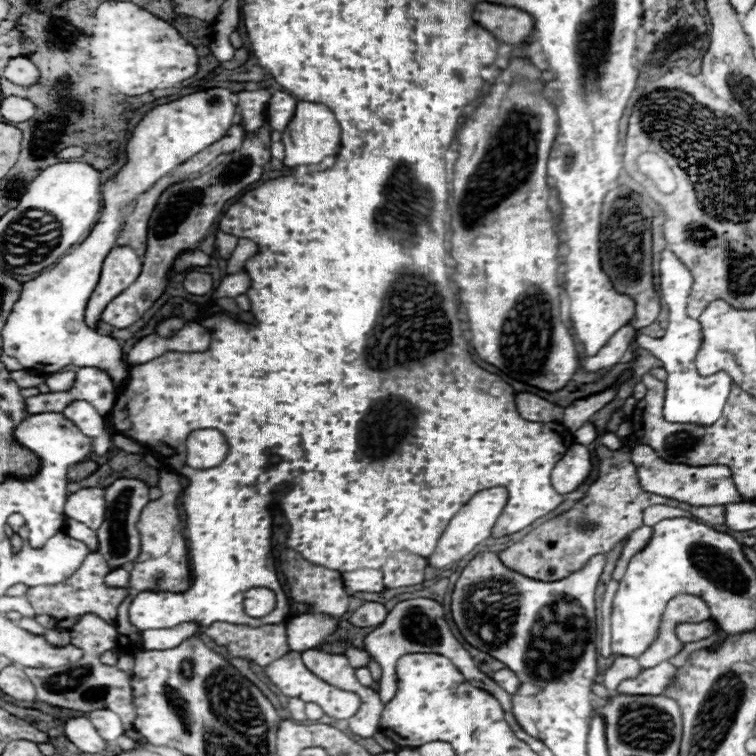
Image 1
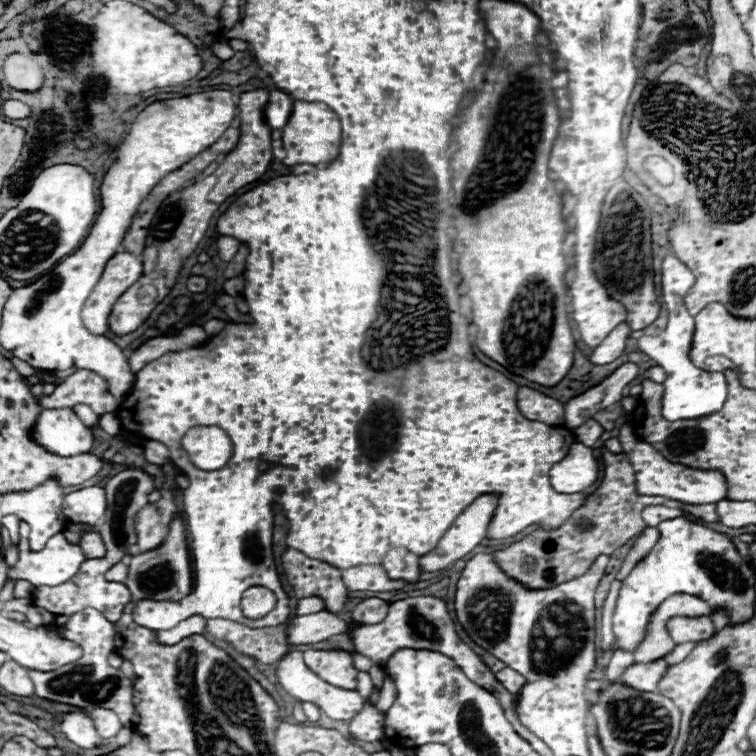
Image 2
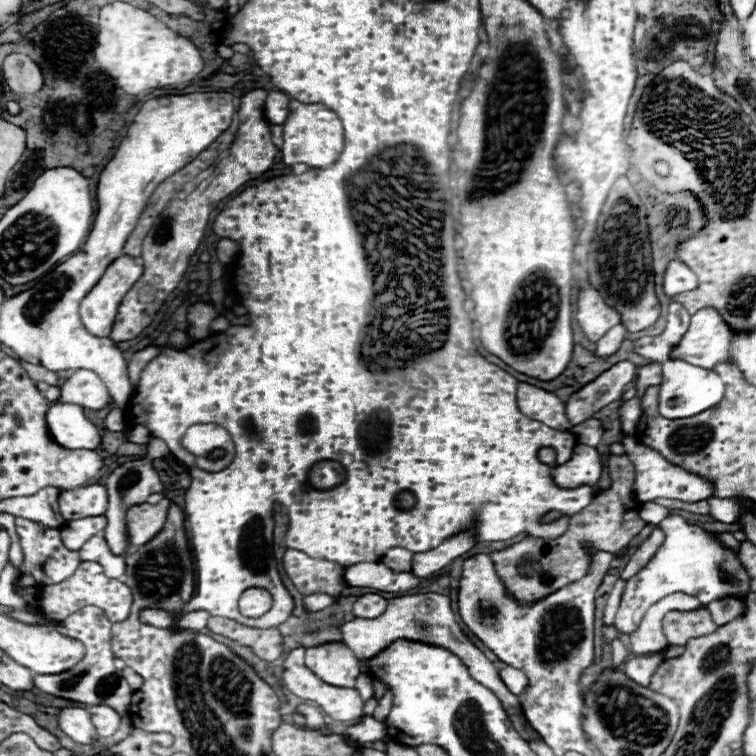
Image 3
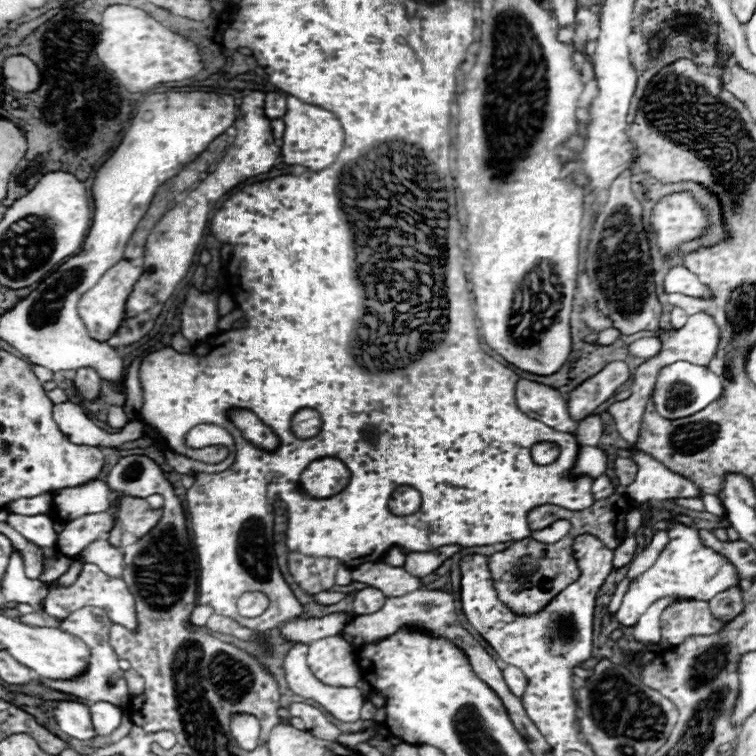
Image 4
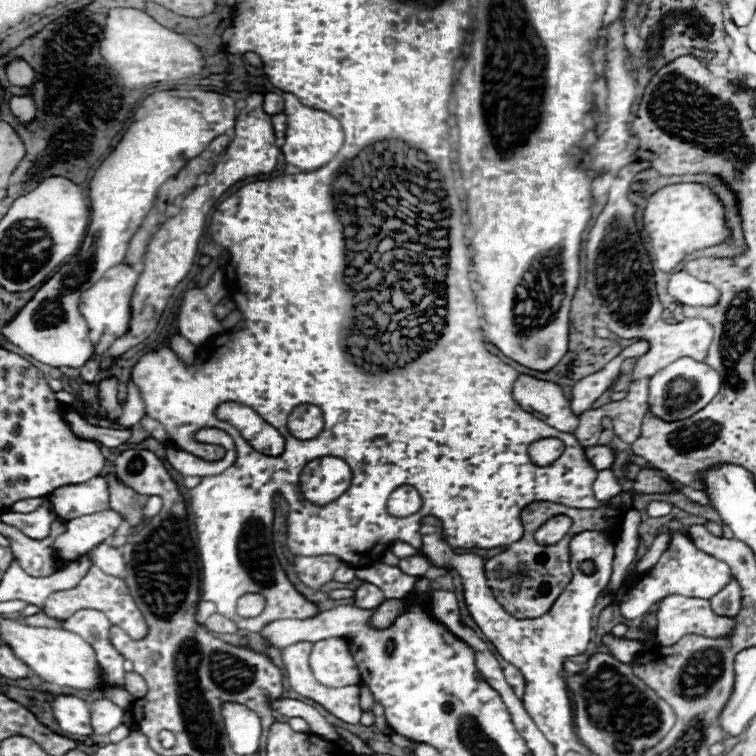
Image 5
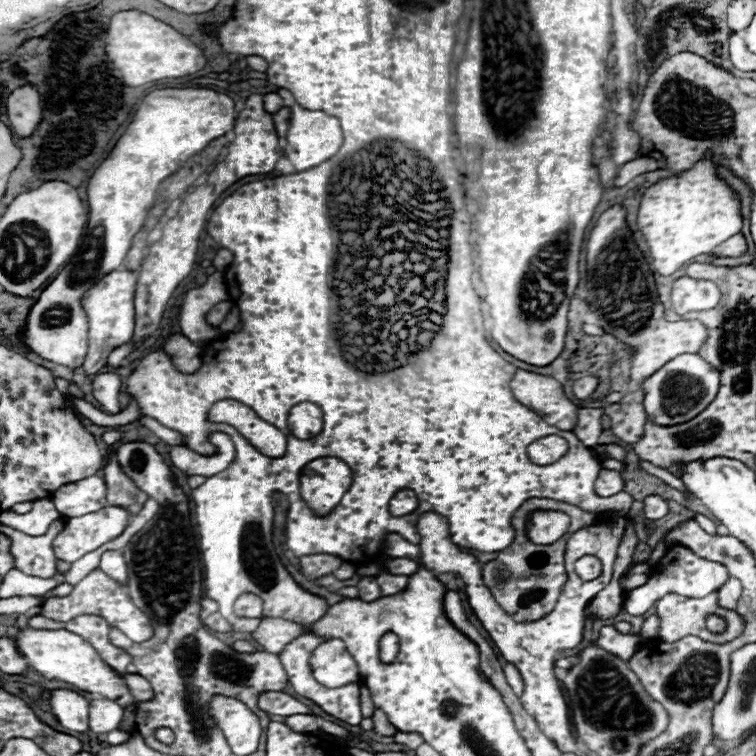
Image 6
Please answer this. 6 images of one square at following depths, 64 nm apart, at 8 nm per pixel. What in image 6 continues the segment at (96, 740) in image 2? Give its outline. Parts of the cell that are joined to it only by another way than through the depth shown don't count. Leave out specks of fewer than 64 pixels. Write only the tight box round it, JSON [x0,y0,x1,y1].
[50,688,88,732]

